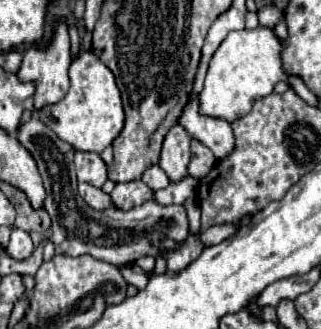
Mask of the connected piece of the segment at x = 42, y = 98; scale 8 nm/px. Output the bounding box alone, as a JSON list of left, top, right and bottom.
[18,18,72,108]

